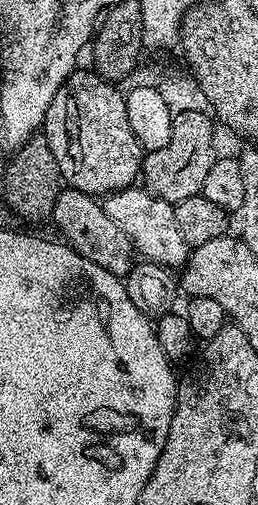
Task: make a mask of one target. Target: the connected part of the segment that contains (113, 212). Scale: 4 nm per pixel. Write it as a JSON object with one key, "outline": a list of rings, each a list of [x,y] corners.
{"outline":[[[134,185],[104,196],[103,206],[107,217],[123,229],[126,237],[133,242],[134,252],[150,263],[160,263],[162,267],[180,269],[189,260],[191,250],[183,233],[179,233],[179,225],[175,221],[174,204],[163,201],[153,195],[144,186]]]}

